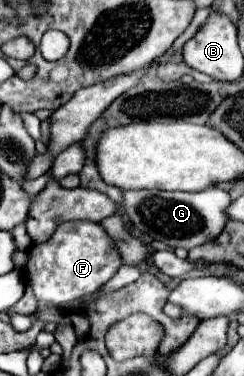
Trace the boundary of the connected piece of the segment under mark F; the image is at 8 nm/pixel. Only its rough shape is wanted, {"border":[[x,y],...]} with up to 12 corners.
{"border":[[94,221],[32,245],[22,279],[40,313],[96,293],[122,265]]}

